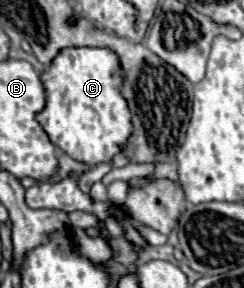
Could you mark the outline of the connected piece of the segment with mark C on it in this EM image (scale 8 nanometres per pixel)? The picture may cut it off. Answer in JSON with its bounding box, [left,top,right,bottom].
[37,48,133,166]

